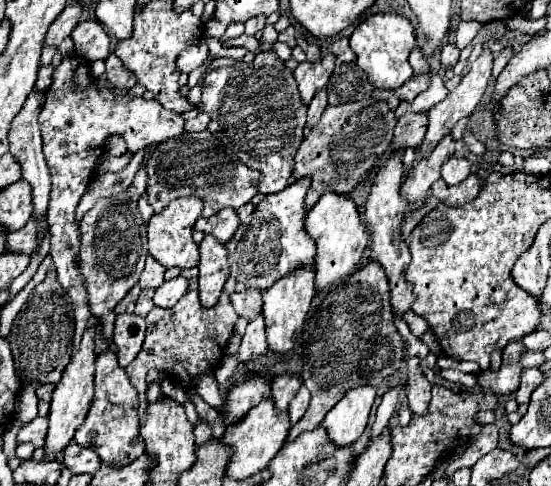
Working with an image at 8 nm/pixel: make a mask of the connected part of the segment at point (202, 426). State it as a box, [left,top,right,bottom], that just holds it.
[194,419,212,446]

